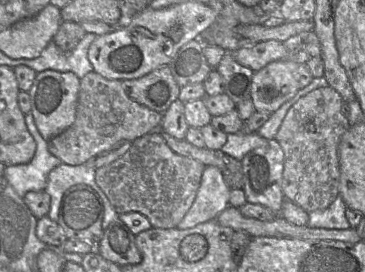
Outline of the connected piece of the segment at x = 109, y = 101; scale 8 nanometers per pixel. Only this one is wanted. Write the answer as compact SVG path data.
M91 71L80 79L76 117L65 131L48 141L48 150L68 165L81 165L97 153L110 148L121 140L134 141L161 126L162 114L132 100L122 86L123 80L106 79Z

